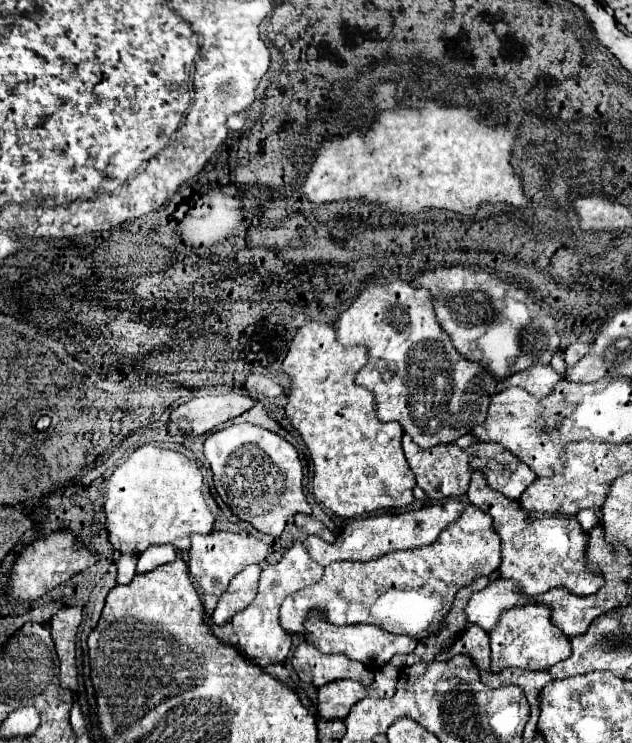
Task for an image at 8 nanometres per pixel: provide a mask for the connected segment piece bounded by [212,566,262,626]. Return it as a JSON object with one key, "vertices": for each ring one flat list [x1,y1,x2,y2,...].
{"vertices":[[248,566,230,582,230,586,220,596,218,606,216,606,214,614,212,614,214,624,222,626,226,620,230,620,236,612,244,610,254,600,256,592,258,592,260,572,262,572,262,568]]}

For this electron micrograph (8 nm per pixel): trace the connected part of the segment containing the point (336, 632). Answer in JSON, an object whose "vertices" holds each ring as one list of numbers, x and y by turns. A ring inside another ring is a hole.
{"vertices":[[320,610,308,614,308,618,304,620,304,640,312,646,316,646,320,652,324,654,346,654,352,660,362,662,366,668,370,670,380,670,382,666,386,666,390,662,390,658,394,654,410,654,416,648,416,640,412,640,412,636,396,636,390,632,384,632,382,628,374,628,374,626,366,626,366,624,356,624,356,626,336,626,330,624]]}

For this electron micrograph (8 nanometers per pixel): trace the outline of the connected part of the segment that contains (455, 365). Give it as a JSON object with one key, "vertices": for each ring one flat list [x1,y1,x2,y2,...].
{"vertices":[[394,280,392,284,384,284,384,286,368,286,366,290,362,290,360,296,352,302,352,306,346,312,342,312,342,316,336,320,334,328,336,328,338,342,344,342,344,344,364,342,368,350,368,362,356,374,354,380,358,386,364,386,374,394,378,418,384,422,402,424,404,432,422,448,456,442,460,436,468,434,474,426,482,424,486,420,490,394,502,392,512,386,520,386,532,396,544,398,552,392,552,386,560,380,560,376,550,366,544,366,544,364,534,364,508,378,496,380,482,366,464,360,452,346,448,334,436,322,432,304,428,300,428,290,414,288,412,284,402,280]]}

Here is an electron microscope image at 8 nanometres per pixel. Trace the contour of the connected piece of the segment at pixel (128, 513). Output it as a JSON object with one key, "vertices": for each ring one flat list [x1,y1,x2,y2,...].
{"vertices":[[140,446,122,462,108,482,106,530,116,552,140,556,148,546,174,544,180,552,190,548,190,534,212,532,214,516,202,498,202,474,196,462,182,452]]}

